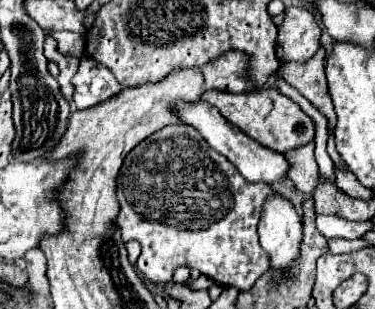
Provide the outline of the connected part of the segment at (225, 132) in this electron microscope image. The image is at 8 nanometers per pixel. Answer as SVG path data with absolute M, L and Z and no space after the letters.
M200 101L200 103L178 103L176 105L176 111L178 111L178 117L182 123L186 125L192 125L200 131L200 135L210 143L212 149L216 149L218 153L226 155L238 169L240 169L240 175L244 175L246 181L250 183L276 183L276 181L282 181L288 177L288 171L290 171L290 165L286 163L286 155L284 153L278 153L278 151L270 151L268 147L262 147L258 141L250 139L248 135L244 135L238 127L234 127L228 119L224 119L220 115L220 111L206 103L206 101Z

